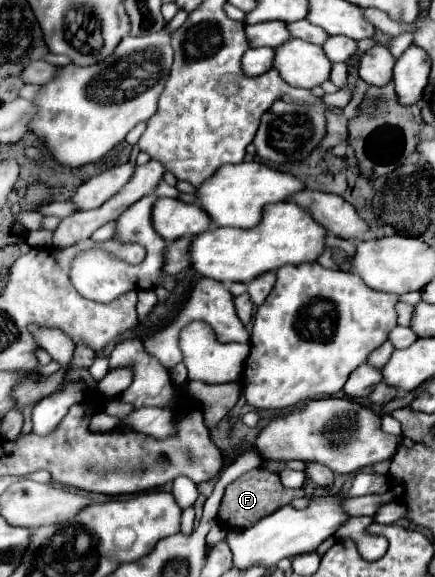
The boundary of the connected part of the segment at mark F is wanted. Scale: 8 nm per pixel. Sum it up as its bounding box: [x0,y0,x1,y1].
[218,466,304,528]

